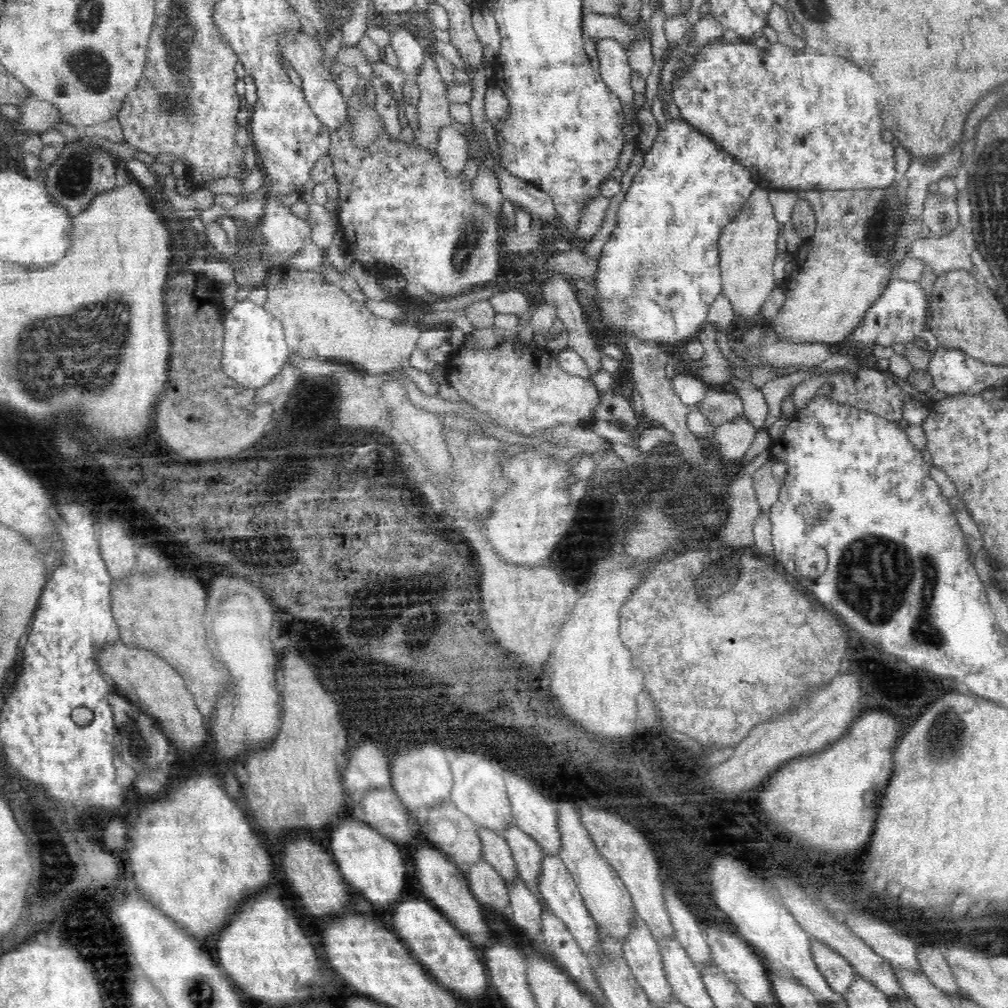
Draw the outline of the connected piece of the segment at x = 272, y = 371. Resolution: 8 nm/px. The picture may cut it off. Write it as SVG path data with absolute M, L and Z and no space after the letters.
M249 299L242 300L225 313L222 320L224 329L219 363L231 382L236 382L242 388L260 390L284 372L284 368L288 366L290 350L284 342L282 324L264 311L262 305L256 305Z

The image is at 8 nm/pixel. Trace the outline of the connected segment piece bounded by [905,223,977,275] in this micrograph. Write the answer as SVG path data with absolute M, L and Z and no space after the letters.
M962 224L953 230L948 237L918 238L910 244L905 256L921 260L935 275L955 269L967 270L976 274L976 267L970 256L977 244L971 228Z

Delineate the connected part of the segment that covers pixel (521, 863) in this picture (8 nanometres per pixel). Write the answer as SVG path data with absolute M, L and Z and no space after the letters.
M513 825L504 838L510 845L518 872L524 886L537 898L543 912L551 912L550 905L546 903L541 893L542 864L544 854L540 845L530 838L517 825Z

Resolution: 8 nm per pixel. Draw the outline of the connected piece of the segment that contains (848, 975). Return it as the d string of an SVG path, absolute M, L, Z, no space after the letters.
M811 937L810 944L818 969L822 971L830 986L838 994L848 994L858 975L855 968L848 962L848 959L837 954L816 937Z

